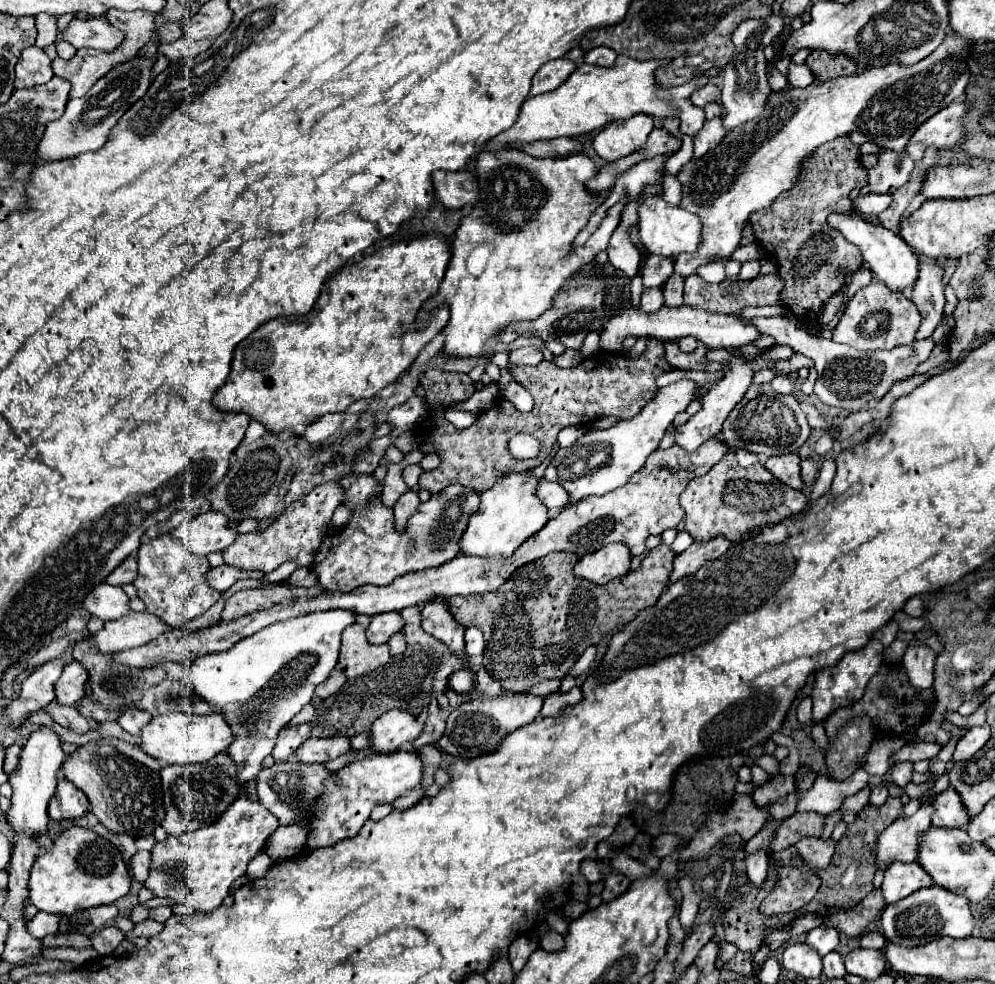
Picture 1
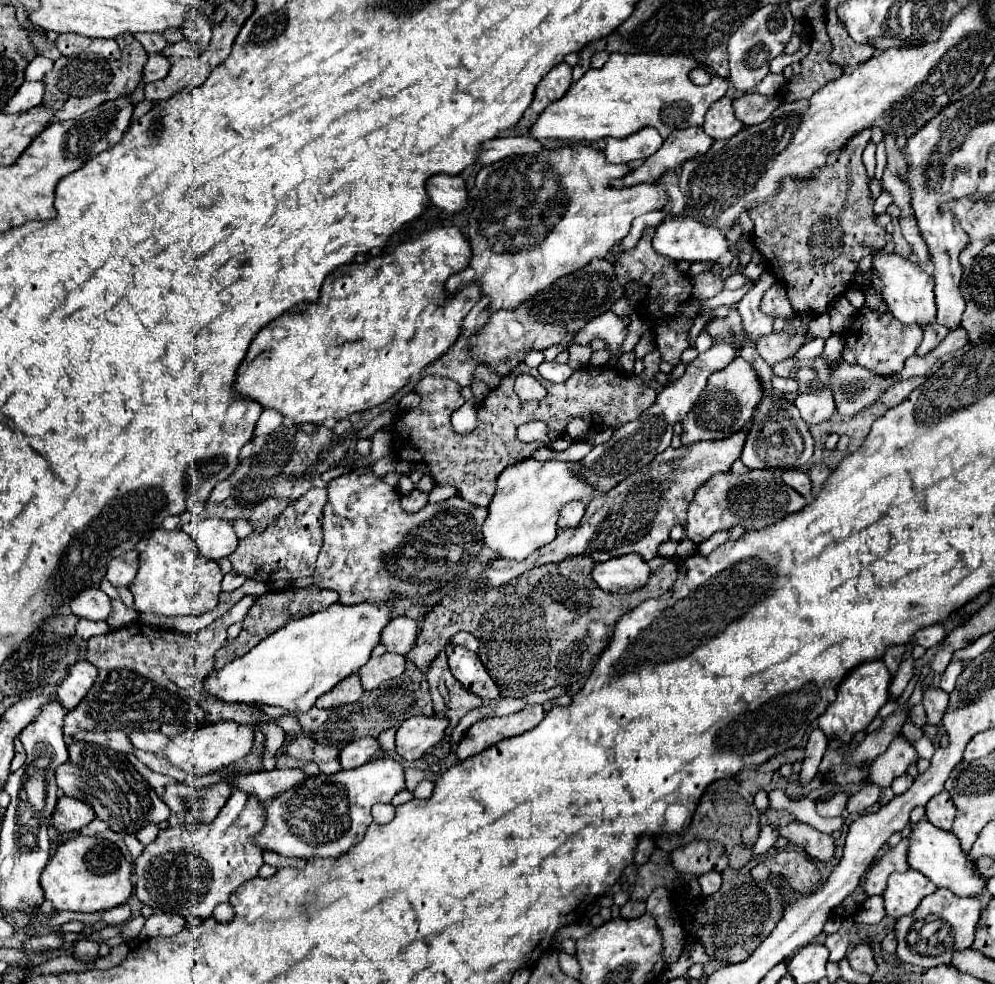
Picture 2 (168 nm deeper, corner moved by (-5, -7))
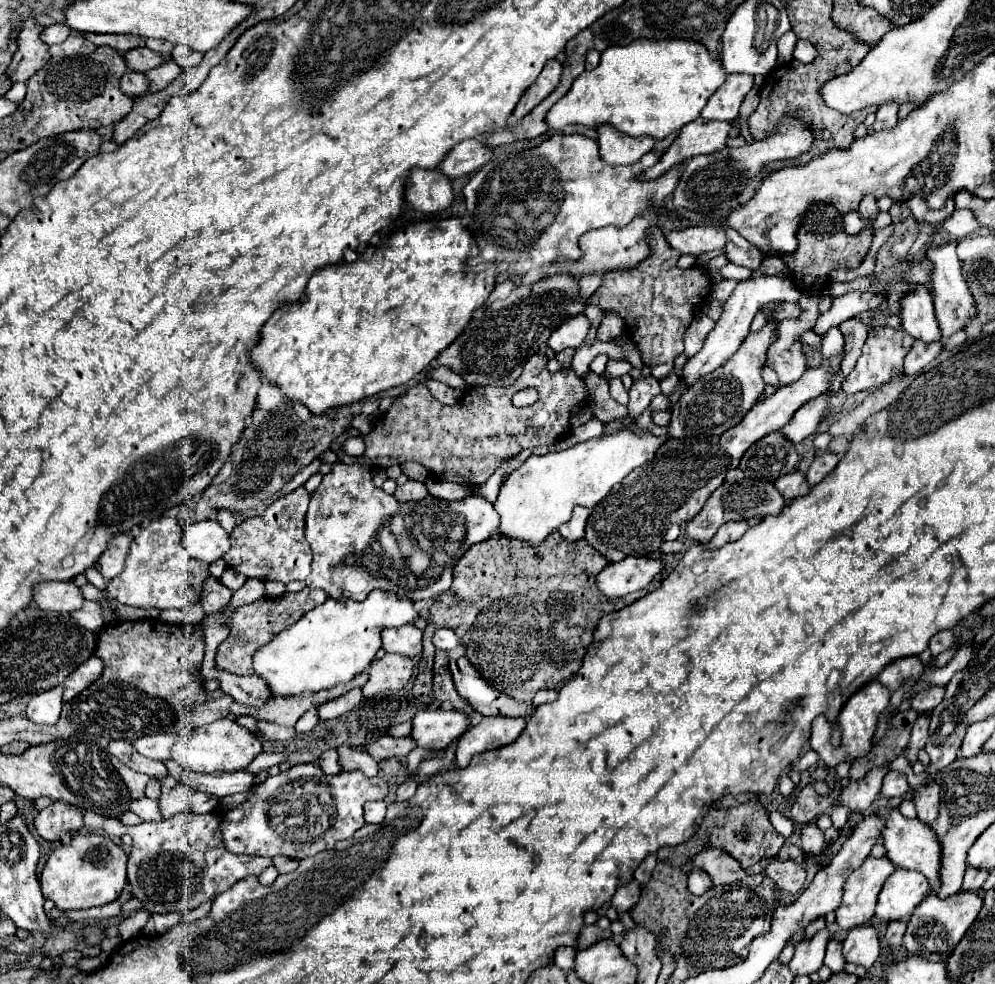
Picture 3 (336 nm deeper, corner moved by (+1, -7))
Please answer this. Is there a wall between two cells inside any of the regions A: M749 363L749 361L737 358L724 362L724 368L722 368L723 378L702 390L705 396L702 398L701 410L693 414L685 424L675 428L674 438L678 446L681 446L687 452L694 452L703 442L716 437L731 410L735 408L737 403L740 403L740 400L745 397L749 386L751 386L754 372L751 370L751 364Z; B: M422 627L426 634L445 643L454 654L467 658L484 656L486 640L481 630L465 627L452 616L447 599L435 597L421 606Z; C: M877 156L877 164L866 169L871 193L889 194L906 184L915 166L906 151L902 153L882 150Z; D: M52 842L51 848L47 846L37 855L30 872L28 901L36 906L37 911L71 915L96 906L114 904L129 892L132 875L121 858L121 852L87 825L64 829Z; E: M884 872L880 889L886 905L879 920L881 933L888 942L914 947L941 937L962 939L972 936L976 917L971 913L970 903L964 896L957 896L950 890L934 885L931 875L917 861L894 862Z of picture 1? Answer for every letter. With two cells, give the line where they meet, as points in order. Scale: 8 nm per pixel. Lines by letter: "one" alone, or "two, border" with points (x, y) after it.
A: one
B: two, border (465, 627), (463, 630), (463, 640), (466, 657)
C: one
D: one
E: two, border (934, 885), (924, 886), (886, 905)

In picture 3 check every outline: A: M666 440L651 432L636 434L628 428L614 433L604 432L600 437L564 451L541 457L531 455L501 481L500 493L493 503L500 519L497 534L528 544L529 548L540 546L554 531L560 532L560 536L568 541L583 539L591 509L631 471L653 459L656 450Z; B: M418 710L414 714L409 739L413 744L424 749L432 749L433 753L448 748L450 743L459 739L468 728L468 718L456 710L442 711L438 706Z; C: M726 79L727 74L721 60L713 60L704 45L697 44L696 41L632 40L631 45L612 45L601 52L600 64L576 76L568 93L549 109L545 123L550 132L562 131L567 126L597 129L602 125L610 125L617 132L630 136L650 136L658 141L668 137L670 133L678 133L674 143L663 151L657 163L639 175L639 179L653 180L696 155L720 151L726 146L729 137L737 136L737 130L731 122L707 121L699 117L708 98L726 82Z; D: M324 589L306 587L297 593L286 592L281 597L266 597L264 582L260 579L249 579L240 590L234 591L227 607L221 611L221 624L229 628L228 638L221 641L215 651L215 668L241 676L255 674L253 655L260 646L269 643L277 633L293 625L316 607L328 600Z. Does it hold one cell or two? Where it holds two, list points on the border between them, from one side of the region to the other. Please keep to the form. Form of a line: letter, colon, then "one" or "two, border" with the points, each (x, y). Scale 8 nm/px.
A: two, border (590, 510), (585, 506), (577, 505), (571, 511), (568, 519), (557, 530)
B: one
C: two, border (698, 117), (690, 120), (676, 132)
D: two, border (265, 596), (240, 607), (231, 616), (229, 628)

